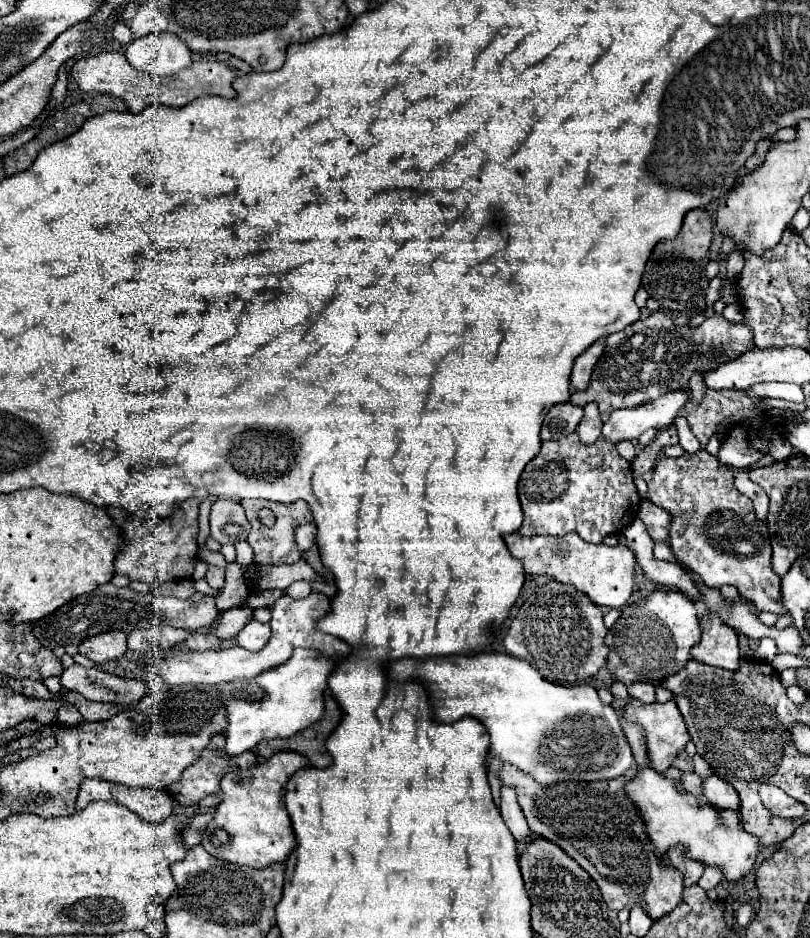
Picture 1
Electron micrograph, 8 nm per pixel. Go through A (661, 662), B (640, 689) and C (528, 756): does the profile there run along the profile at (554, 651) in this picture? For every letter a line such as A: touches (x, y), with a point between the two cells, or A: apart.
A: touches (607, 647)
B: apart
C: touches (541, 674)

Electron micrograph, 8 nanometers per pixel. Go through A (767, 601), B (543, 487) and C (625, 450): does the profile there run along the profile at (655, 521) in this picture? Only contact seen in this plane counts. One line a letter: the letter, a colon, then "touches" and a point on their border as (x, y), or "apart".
A: touches (665, 511)
B: touches (637, 507)
C: apart

